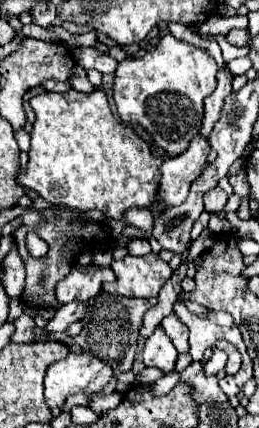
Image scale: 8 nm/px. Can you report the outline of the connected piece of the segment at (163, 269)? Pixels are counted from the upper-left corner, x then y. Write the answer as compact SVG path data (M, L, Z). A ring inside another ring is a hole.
M149 253L143 257L127 255L121 261L113 261L111 269L117 275L117 281L105 283L103 291L111 295L141 297L141 299L157 297L159 289L173 273L169 263L165 263L155 253Z

